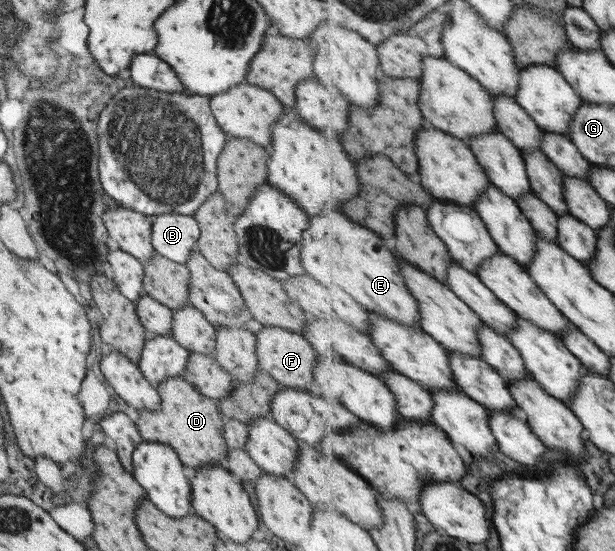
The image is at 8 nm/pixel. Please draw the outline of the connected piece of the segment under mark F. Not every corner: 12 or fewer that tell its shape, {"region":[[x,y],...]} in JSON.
{"region":[[263,327],[257,364],[281,387],[315,392],[320,357],[302,335]]}

